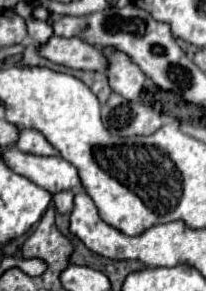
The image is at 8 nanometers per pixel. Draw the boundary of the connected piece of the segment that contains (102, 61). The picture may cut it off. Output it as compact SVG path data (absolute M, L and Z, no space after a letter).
M53 36L47 44L39 48L39 54L45 56L47 60L75 68L75 70L87 70L87 72L97 72L97 70L107 70L109 60L107 54L101 48L95 48L91 44L85 44L81 38L61 38Z

